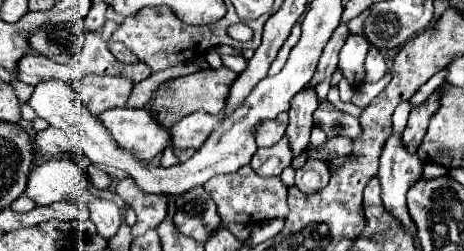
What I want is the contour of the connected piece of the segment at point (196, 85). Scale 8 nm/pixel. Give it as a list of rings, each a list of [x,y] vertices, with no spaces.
[[[229,67],[221,69],[209,69],[209,71],[197,71],[187,77],[177,77],[173,81],[167,81],[159,87],[155,97],[151,99],[151,113],[163,123],[163,125],[173,125],[181,117],[193,113],[193,111],[207,111],[207,113],[221,113],[223,111],[223,101],[227,101],[227,85],[235,81],[239,73],[231,71]]]

